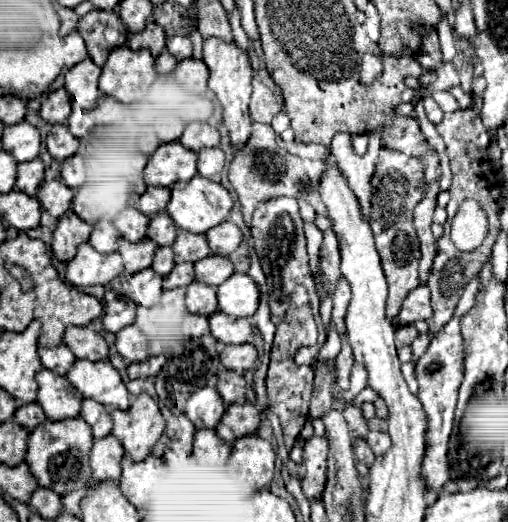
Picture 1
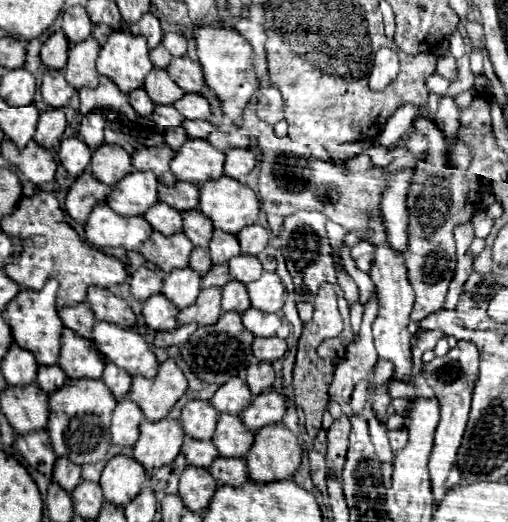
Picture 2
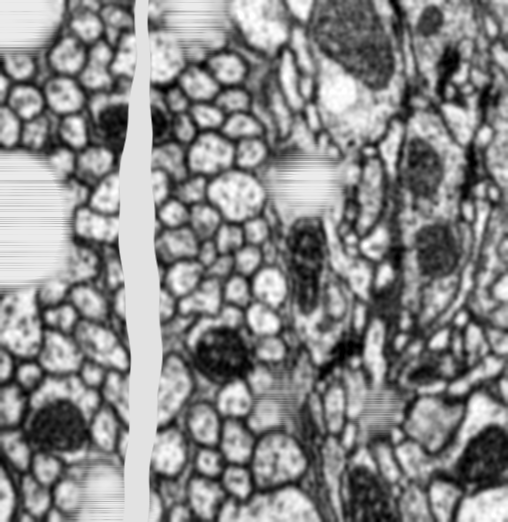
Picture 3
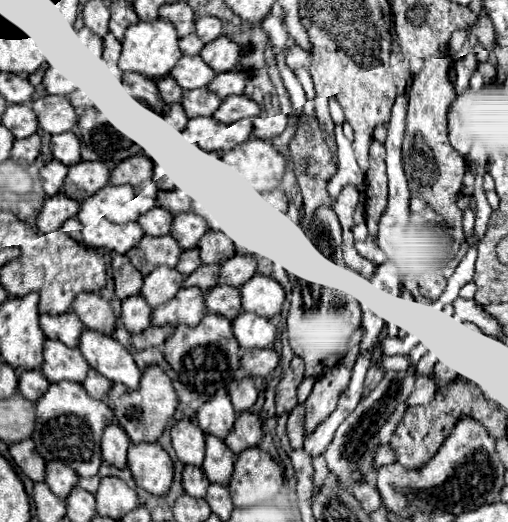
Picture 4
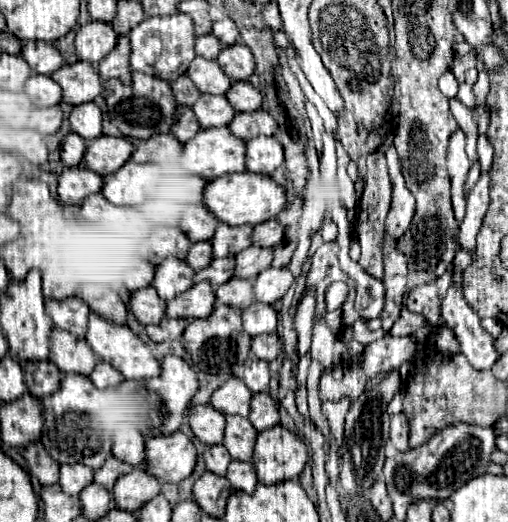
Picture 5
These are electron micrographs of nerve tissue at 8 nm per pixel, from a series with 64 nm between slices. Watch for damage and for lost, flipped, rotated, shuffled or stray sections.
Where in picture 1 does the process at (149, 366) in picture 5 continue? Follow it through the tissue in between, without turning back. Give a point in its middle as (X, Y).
(97, 380)

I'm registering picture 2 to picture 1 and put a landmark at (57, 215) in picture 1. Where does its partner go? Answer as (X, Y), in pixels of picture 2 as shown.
(72, 172)

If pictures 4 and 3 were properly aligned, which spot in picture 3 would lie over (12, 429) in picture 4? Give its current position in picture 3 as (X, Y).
(6, 420)

